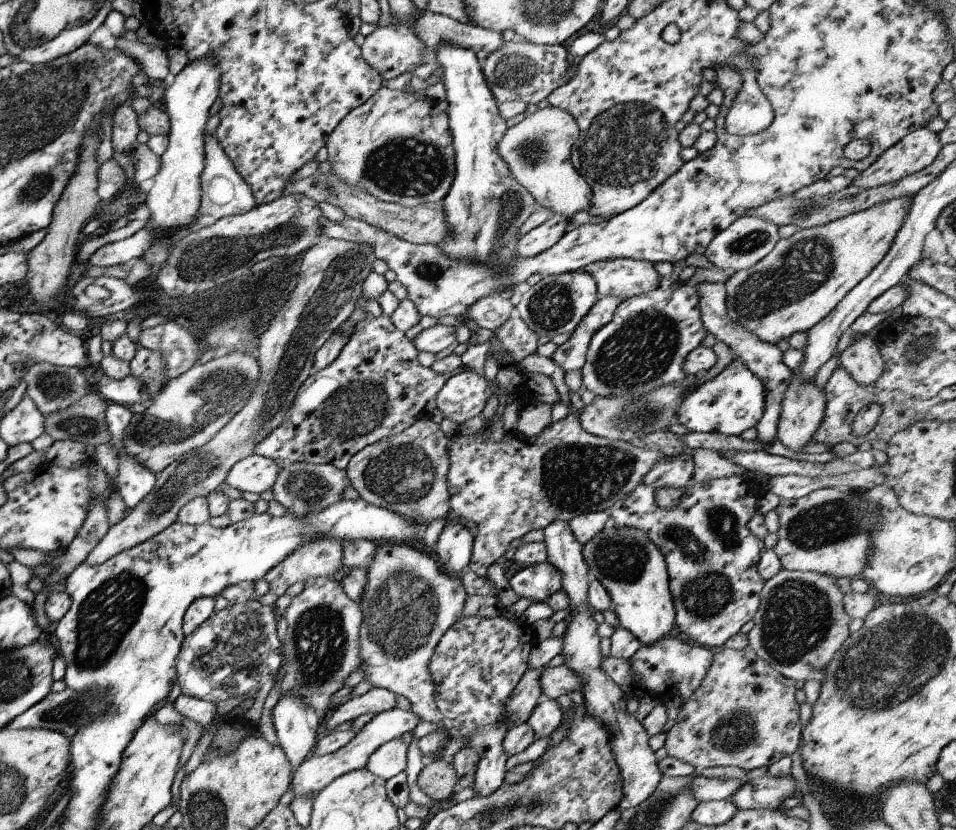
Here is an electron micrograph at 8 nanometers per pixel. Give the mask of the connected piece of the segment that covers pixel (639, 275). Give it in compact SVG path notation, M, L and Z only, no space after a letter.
M635 259L597 261L585 266L581 271L588 272L595 279L598 298L619 297L620 299L626 299L641 293L654 291L659 288L661 278L649 261L636 261Z

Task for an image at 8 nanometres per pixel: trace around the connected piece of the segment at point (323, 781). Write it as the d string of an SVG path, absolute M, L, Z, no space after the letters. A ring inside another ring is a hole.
M397 707L377 713L353 735L353 738L346 745L341 746L335 752L319 756L313 754L311 758L299 763L292 771L290 788L294 792L294 798L307 796L311 798L311 792L319 792L325 785L328 785L335 777L347 774L348 772L365 768L369 755L383 743L391 739L399 739L401 734L412 732L420 719L413 711L401 710Z

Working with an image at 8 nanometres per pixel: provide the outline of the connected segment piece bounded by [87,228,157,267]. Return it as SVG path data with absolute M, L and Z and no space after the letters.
M141 228L129 238L106 243L94 250L88 258L87 264L100 267L129 265L137 260L143 251L156 240L150 229Z

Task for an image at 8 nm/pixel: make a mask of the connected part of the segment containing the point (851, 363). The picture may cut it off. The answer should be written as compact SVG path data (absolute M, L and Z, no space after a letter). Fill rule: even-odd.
M856 334L849 346L841 351L837 362L855 382L868 387L879 378L884 362L877 351L875 340L869 335Z

